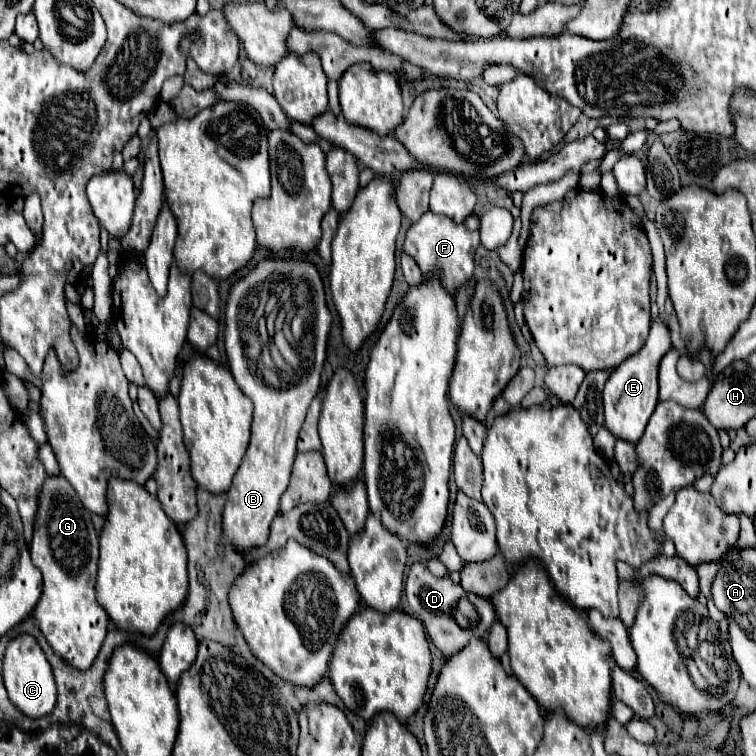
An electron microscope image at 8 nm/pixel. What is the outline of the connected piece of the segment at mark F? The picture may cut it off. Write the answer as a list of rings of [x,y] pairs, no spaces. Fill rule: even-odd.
[[[427,211],[417,223],[413,223],[407,229],[403,253],[411,255],[417,261],[425,279],[439,273],[441,275],[439,279],[445,285],[445,291],[451,291],[451,295],[457,297],[459,287],[467,279],[473,277],[477,247],[479,247],[479,231],[469,231],[463,223],[457,225],[445,215],[435,215],[431,211]]]

